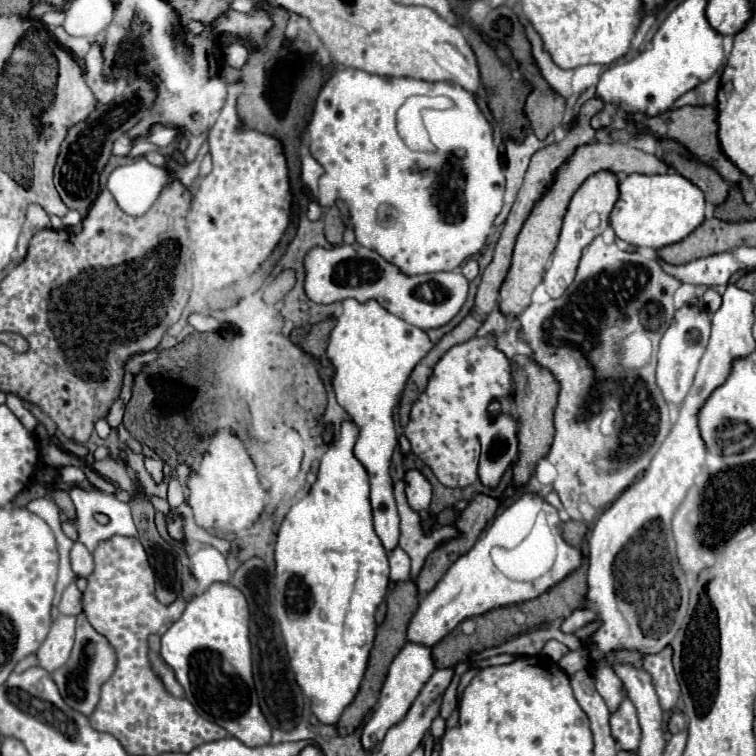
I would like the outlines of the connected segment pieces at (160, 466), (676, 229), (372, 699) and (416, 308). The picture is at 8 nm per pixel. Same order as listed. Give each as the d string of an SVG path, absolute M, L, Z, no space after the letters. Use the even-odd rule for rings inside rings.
M146 456L144 462L146 462L146 470L150 472L152 480L154 480L156 484L164 482L164 460L162 460L160 456L154 456L154 458L152 458L152 456Z
M678 172L670 174L630 174L620 180L620 196L610 212L610 226L616 238L638 248L662 248L686 238L696 226L714 216L714 206L708 204L700 188L684 180Z
M406 580L406 582L398 582L394 586L394 590L390 592L388 596L388 612L386 612L386 618L382 622L382 626L378 628L376 632L376 640L374 640L374 648L370 652L370 660L368 660L368 668L366 668L366 674L362 678L362 686L354 698L354 702L342 712L338 724L336 724L336 730L340 736L348 736L352 734L360 722L364 720L364 716L376 706L378 702L378 694L380 694L380 688L382 688L382 682L384 682L384 676L388 672L388 666L392 662L392 658L398 654L398 650L406 644L406 626L408 626L408 620L412 618L414 610L418 606L418 590L416 590L416 584L412 580Z
M342 244L334 248L314 246L304 258L304 270L306 270L304 290L312 302L332 304L336 300L342 302L346 298L354 298L358 302L376 300L390 314L422 330L440 328L448 324L460 312L468 296L468 280L458 270L408 276L394 264L386 262L378 252L364 248L360 244L354 246ZM426 282L428 282L428 292L426 292Z

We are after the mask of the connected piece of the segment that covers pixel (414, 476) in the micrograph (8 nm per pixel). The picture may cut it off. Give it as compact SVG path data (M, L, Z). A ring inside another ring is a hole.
M408 470L404 476L406 482L406 496L408 496L408 504L412 506L412 510L422 512L430 506L430 498L432 498L432 486L428 482L428 478L420 472L420 470Z

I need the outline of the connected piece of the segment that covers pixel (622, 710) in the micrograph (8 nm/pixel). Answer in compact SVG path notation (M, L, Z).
M628 698L612 714L610 726L612 726L612 736L618 740L620 749L636 751L638 742L640 742L640 726L638 726L636 708L632 706L632 702Z

